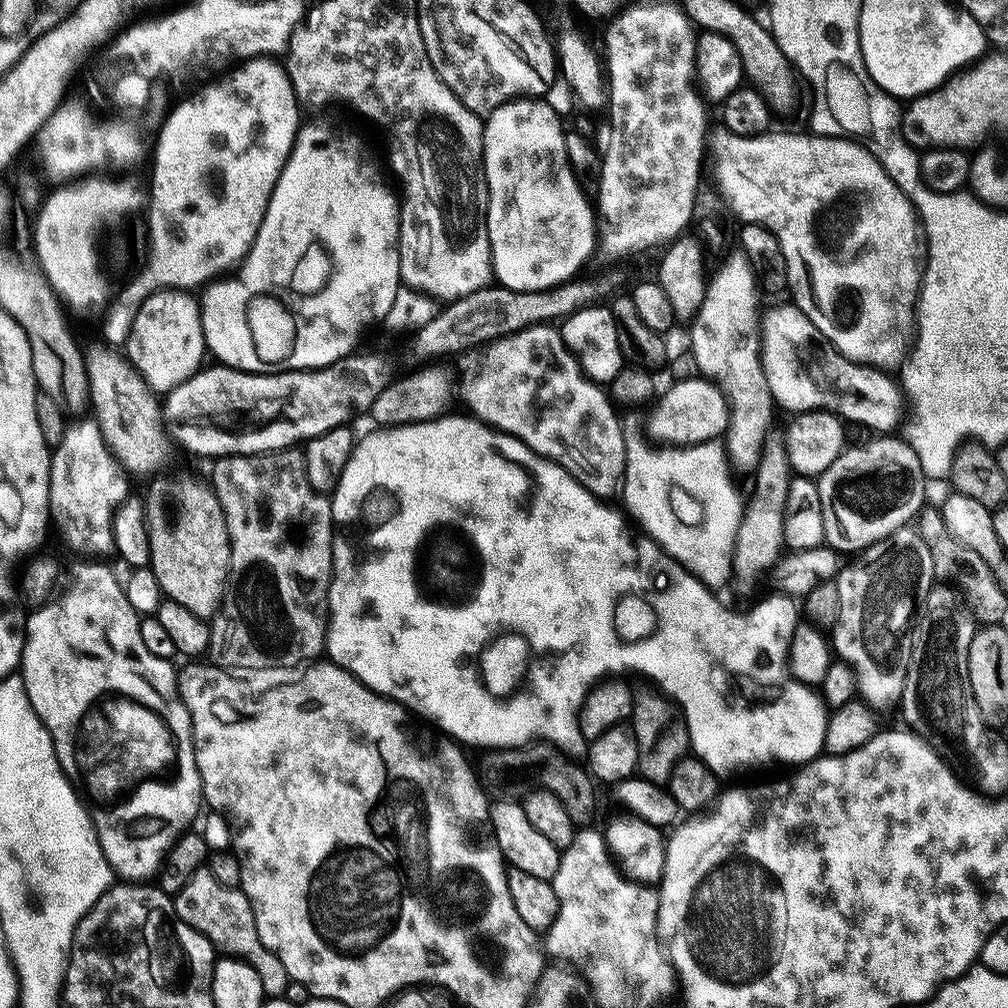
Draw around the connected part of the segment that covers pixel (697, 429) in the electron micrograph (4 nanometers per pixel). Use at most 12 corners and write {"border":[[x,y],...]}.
{"border":[[708,378],[677,380],[647,431],[668,446],[727,433],[730,404]]}

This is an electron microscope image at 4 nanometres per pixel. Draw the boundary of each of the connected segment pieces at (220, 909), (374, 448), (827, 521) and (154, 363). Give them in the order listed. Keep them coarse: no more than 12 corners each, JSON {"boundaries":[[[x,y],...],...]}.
{"boundaries":[[[201,866],[175,893],[176,916],[213,948],[254,966],[283,997],[282,958],[258,938],[243,890]],[[471,415],[361,435],[326,656],[575,753],[637,672],[704,732],[733,609]],[[907,439],[845,447],[821,472],[824,544],[859,554],[915,521]],[[144,296],[126,356],[167,394],[202,368],[200,305]]]}

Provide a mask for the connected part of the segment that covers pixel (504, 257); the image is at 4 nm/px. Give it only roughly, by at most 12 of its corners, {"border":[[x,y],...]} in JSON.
{"border":[[544,98],[483,121],[495,283],[546,291],[598,244]]}

